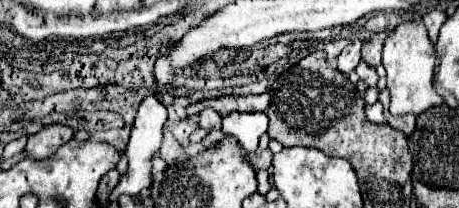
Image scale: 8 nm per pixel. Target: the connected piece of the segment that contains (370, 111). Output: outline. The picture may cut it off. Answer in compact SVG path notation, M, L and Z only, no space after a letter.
M375 102L373 106L365 106L365 116L367 120L371 122L379 122L379 124L385 124L385 116L383 116L383 106L379 102Z

